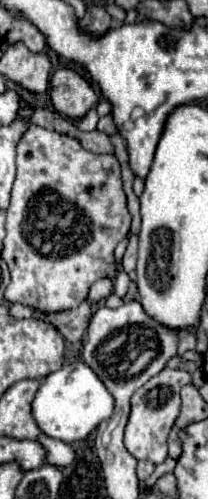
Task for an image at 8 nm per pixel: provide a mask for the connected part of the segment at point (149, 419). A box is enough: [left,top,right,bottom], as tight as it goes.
[124,367,192,463]

